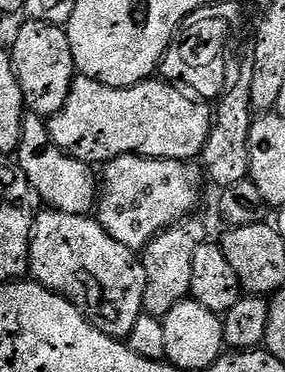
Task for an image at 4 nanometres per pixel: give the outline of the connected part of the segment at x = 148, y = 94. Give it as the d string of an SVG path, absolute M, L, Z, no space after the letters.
M76 76L61 111L46 122L53 143L69 156L88 163L106 163L130 153L174 161L198 158L211 130L212 106L178 84L155 80L133 87L109 87Z

